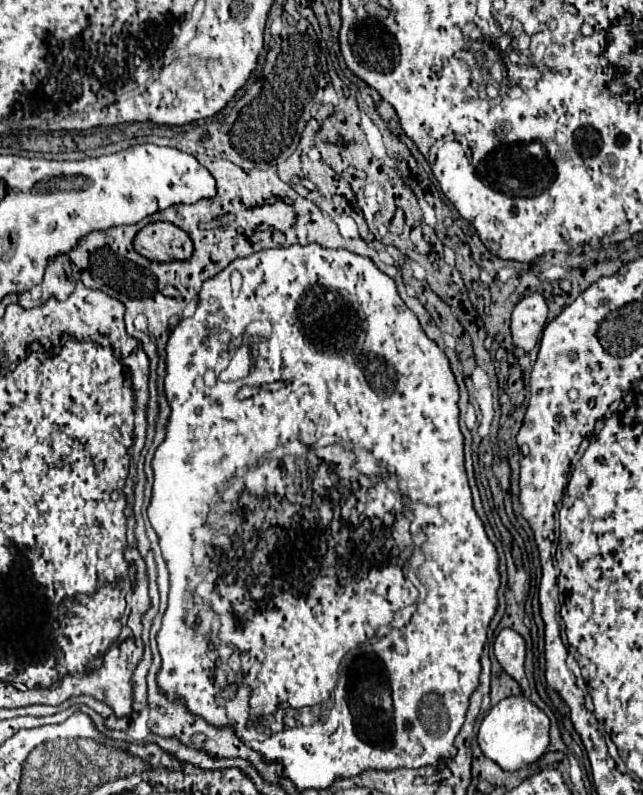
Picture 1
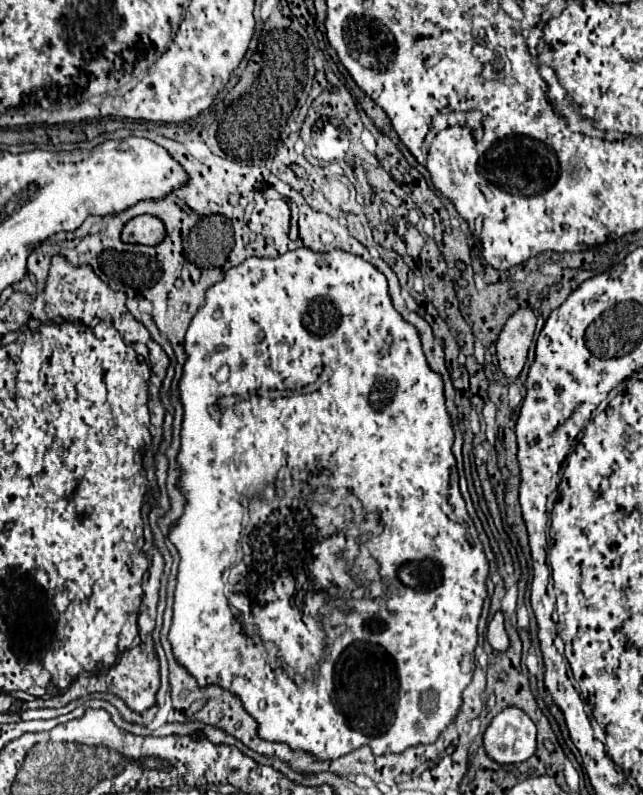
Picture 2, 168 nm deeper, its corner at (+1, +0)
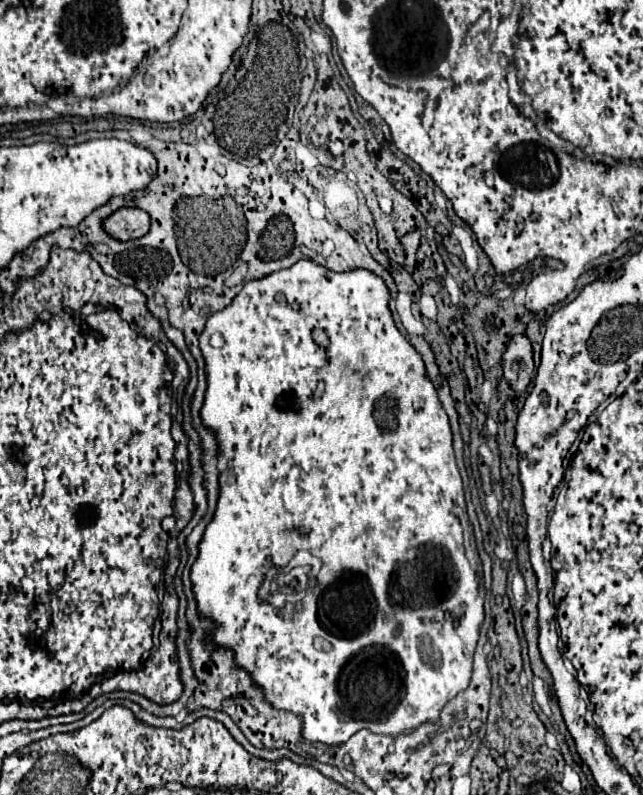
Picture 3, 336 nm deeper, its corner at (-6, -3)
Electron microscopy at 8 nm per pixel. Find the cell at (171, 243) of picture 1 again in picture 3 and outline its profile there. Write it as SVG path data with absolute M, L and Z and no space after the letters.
M123 207L123 209L115 211L107 221L103 221L103 229L119 241L139 239L139 237L149 233L151 217L141 209Z

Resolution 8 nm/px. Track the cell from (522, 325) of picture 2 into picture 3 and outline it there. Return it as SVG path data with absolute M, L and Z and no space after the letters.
M513 335L503 353L505 379L513 391L521 393L533 377L533 347L527 335Z

